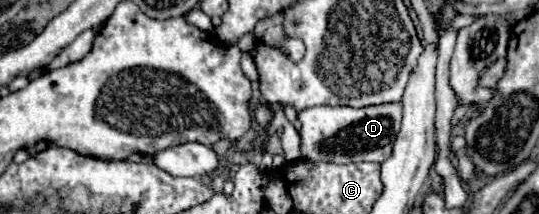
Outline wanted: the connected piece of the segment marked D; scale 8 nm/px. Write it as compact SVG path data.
M381 104L367 108L313 106L299 110L301 158L309 162L383 162L389 158L395 136L401 128L401 104Z

